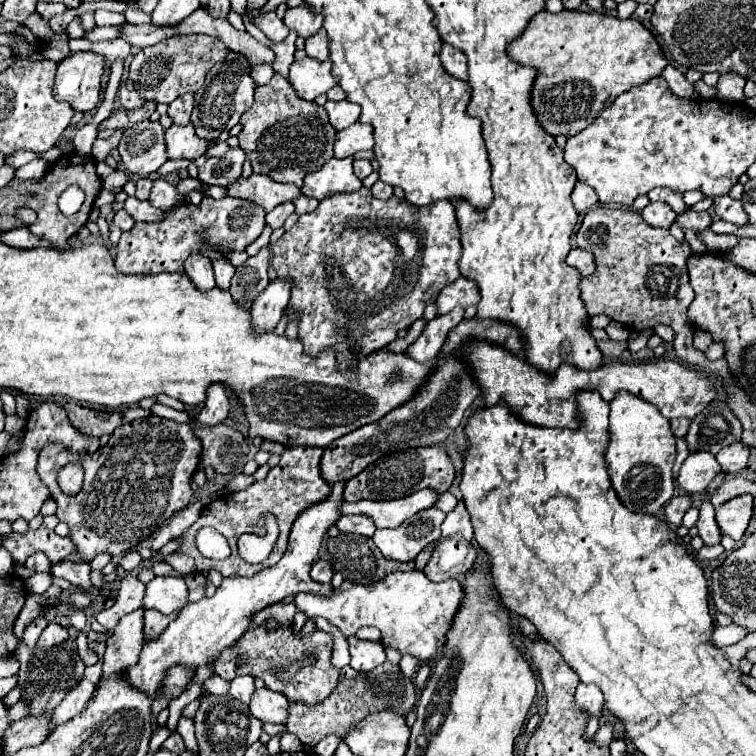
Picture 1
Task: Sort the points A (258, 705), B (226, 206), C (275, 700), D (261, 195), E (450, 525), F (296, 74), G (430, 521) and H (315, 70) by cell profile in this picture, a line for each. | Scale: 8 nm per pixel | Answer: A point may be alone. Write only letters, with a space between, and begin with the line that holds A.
A C
B
D
E
F H
G

